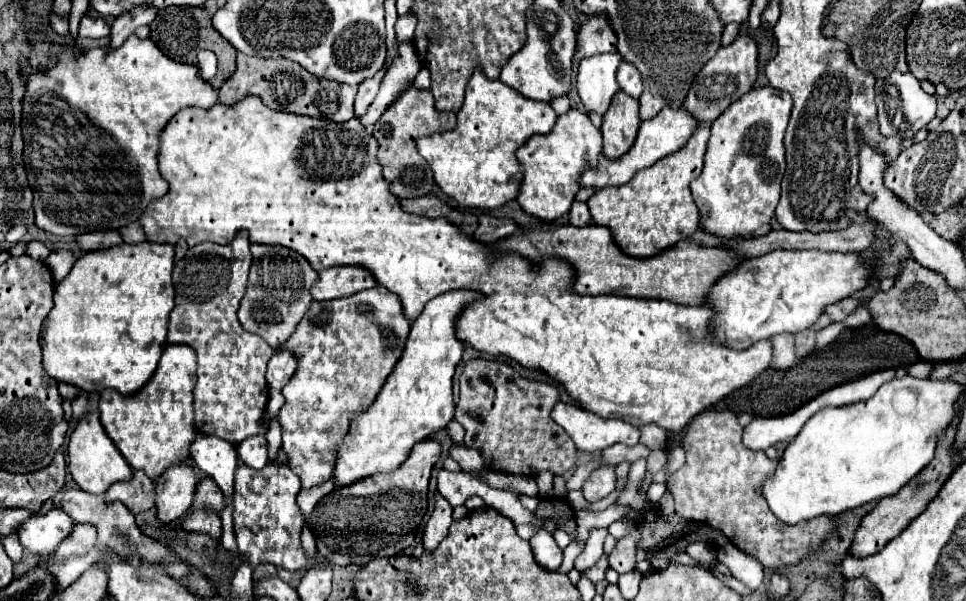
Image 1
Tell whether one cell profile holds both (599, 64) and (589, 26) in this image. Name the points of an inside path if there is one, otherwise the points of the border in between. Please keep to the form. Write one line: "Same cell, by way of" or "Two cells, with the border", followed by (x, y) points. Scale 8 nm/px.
Two cells, with the border (576, 69), (577, 66), (579, 66), (579, 64), (583, 60), (586, 60), (588, 57), (593, 57), (594, 55), (601, 55), (606, 53), (618, 53)

